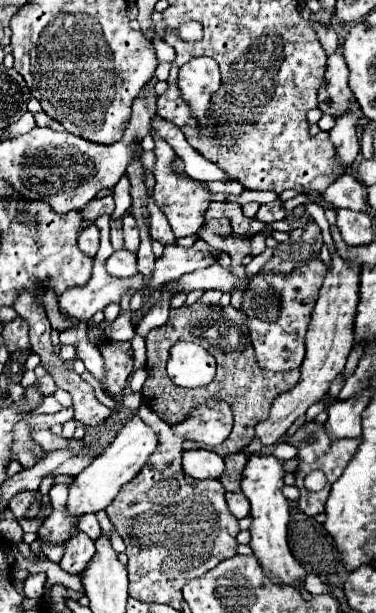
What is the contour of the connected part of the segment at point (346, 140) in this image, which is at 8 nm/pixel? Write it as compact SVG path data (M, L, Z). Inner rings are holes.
M350 110L348 114L336 118L336 126L328 132L330 142L336 146L336 156L344 166L350 166L358 152L360 152L360 142L358 142L358 130L356 130L356 118L360 110Z

